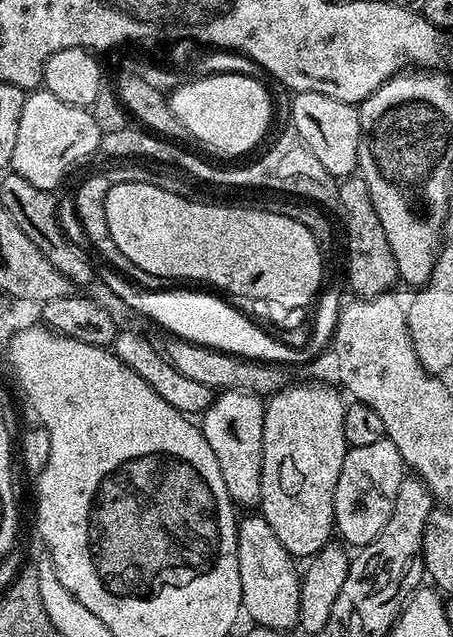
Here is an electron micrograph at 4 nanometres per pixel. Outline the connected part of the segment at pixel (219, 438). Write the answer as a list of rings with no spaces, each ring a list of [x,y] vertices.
[[[225,390],[217,393],[202,415],[202,429],[206,444],[222,468],[222,480],[226,480],[226,492],[230,492],[237,507],[259,507],[262,496],[262,424],[265,399],[259,394],[244,390]]]

